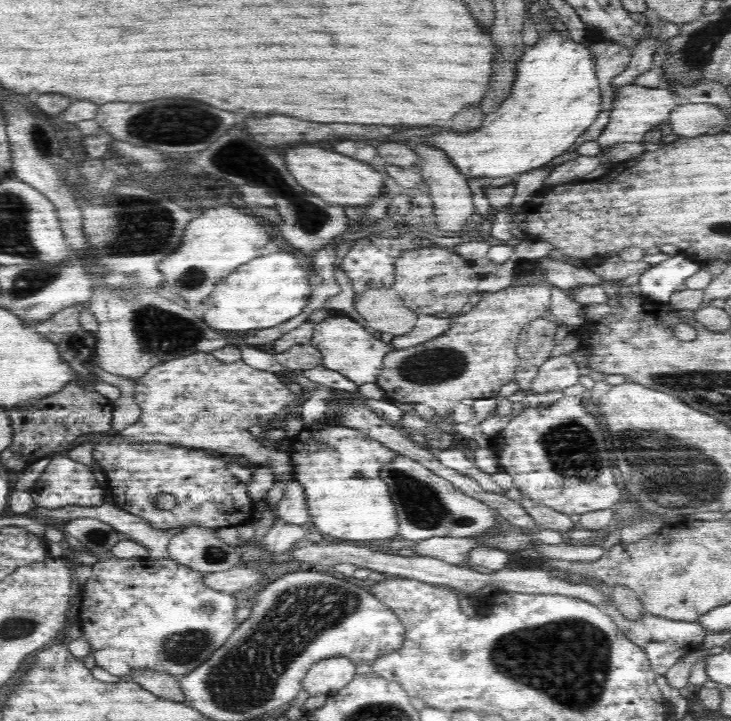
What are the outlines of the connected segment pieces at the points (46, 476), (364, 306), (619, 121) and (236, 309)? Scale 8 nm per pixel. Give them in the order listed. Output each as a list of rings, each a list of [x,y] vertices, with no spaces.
[[[66,454],[51,456],[49,465],[41,474],[38,482],[28,492],[41,508],[57,509],[66,506],[95,507],[106,502],[100,482],[96,481],[89,465],[80,464]]]
[[[393,287],[366,288],[355,295],[353,303],[369,326],[393,336],[412,332],[418,318],[418,314],[409,310]]]
[[[641,85],[621,86],[613,99],[612,109],[608,112],[609,121],[596,139],[605,151],[612,146],[639,145],[648,131],[667,130],[670,112],[679,105],[678,96],[664,86],[657,88]]]
[[[275,252],[268,256],[256,257],[234,270],[222,284],[216,284],[214,294],[204,302],[204,322],[214,330],[226,332],[246,332],[278,326],[308,304],[310,284],[308,270],[298,262],[292,252]]]

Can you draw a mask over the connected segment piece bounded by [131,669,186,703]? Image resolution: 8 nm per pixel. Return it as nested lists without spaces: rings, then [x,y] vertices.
[[[138,669],[132,672],[132,680],[147,691],[156,696],[162,696],[166,700],[185,703],[186,695],[180,688],[180,677],[165,672],[150,669]]]

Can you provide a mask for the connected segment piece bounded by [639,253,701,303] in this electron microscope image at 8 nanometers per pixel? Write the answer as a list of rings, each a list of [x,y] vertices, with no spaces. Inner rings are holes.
[[[684,253],[671,255],[667,260],[648,267],[641,274],[640,294],[652,301],[668,303],[678,286],[700,268],[700,262],[690,260]]]

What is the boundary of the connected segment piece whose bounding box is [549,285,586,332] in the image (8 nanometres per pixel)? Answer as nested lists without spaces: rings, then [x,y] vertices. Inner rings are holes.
[[[550,285],[550,313],[567,325],[570,331],[578,330],[586,320],[584,306],[571,298],[558,286]]]

